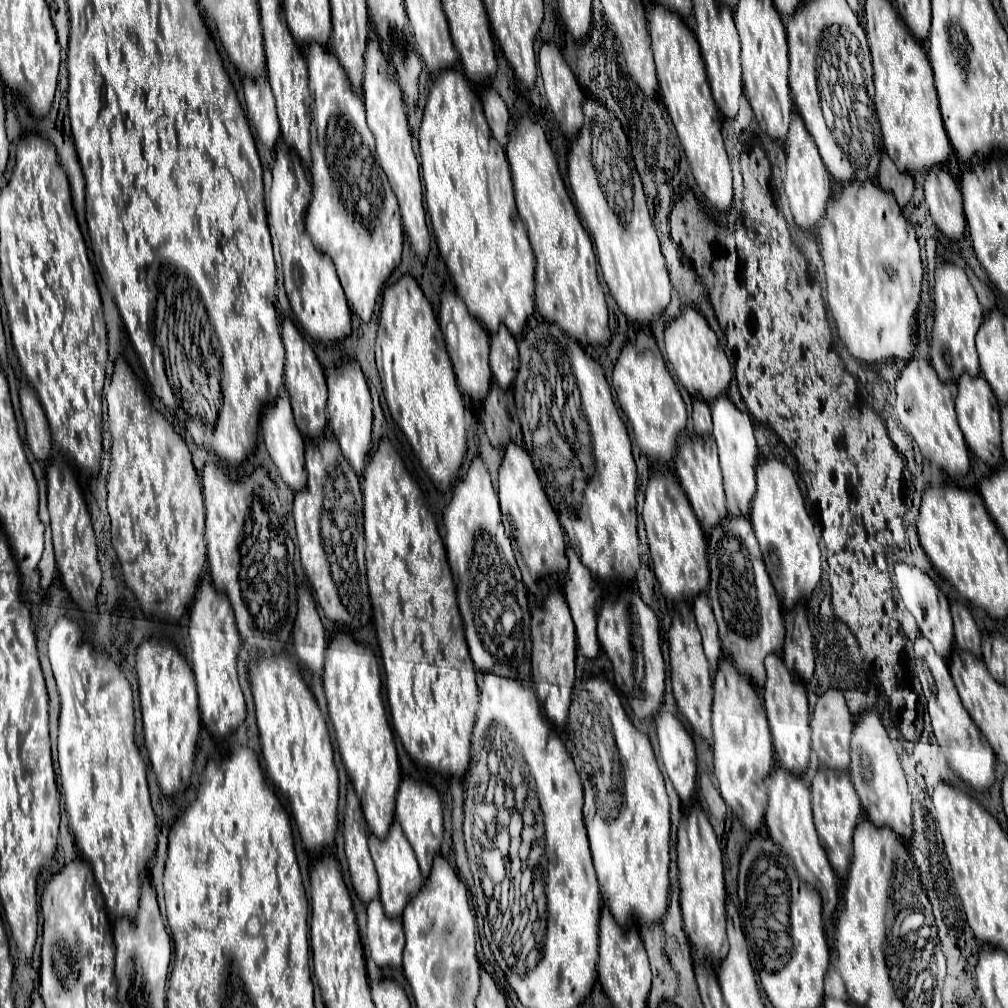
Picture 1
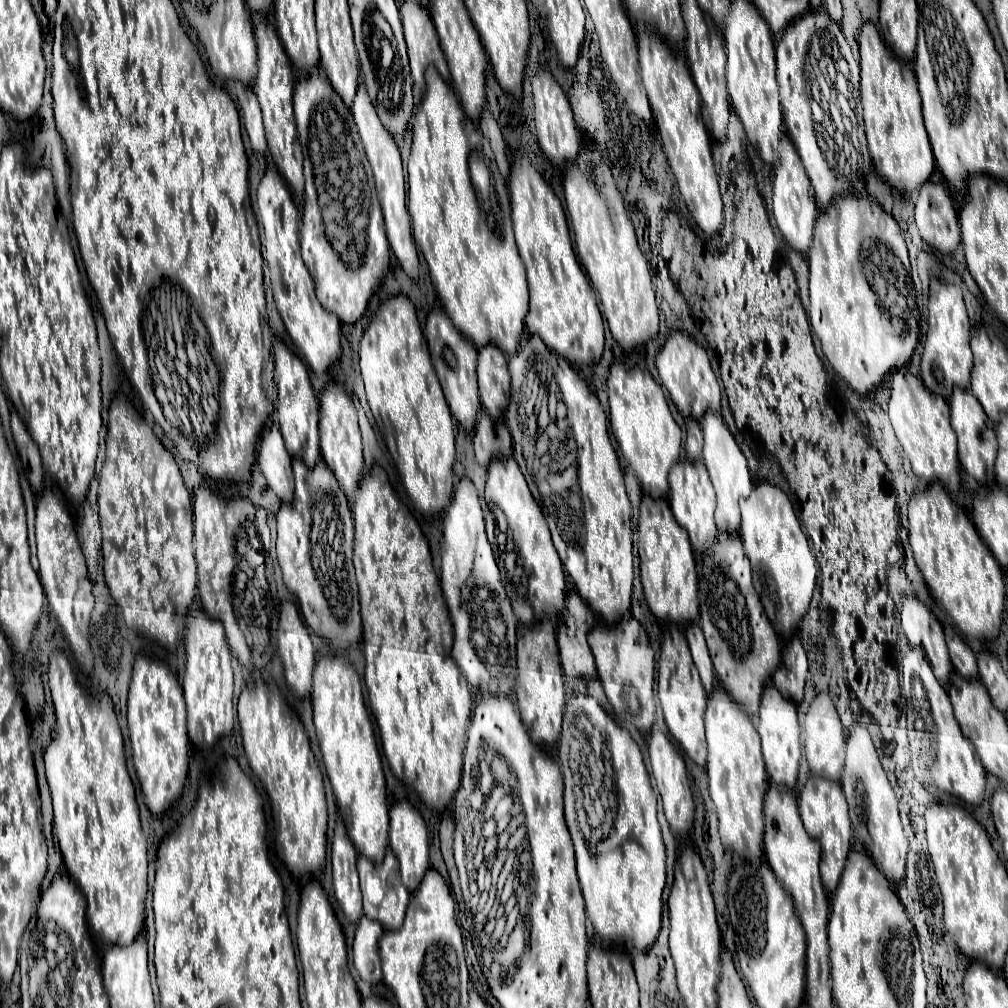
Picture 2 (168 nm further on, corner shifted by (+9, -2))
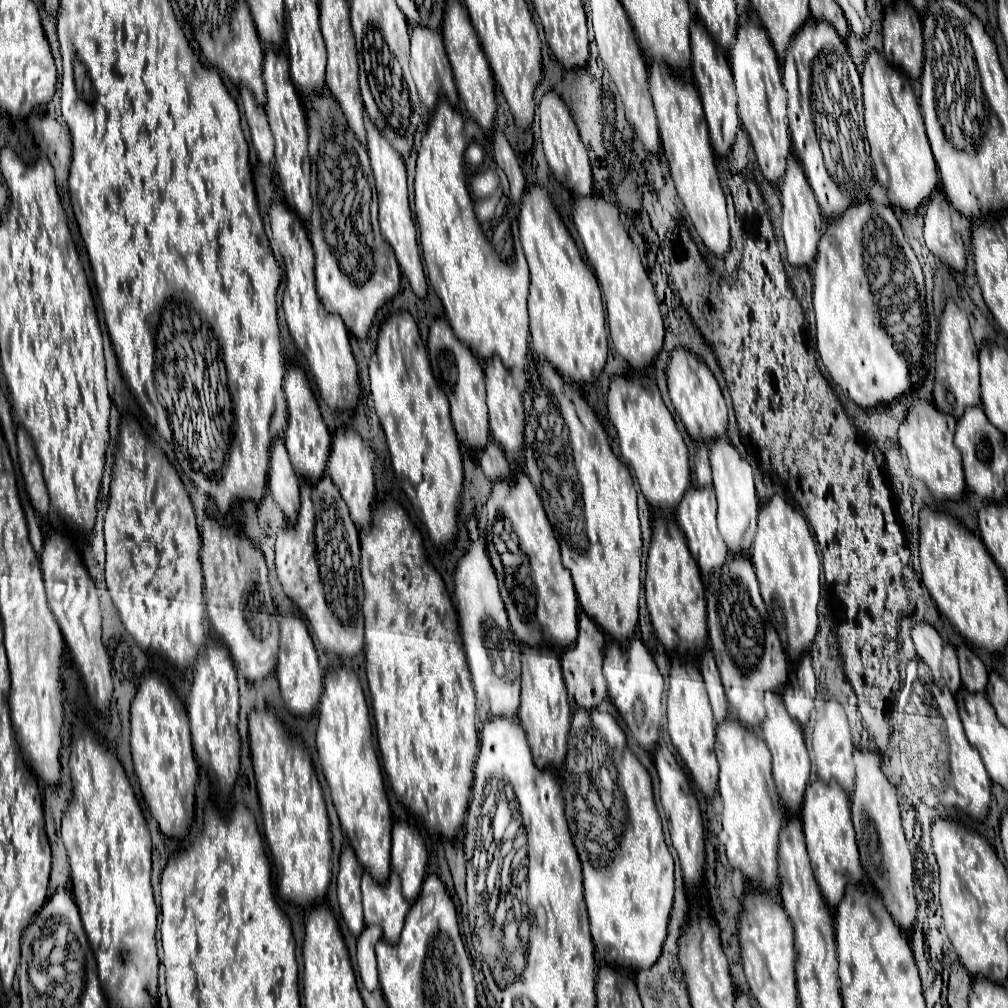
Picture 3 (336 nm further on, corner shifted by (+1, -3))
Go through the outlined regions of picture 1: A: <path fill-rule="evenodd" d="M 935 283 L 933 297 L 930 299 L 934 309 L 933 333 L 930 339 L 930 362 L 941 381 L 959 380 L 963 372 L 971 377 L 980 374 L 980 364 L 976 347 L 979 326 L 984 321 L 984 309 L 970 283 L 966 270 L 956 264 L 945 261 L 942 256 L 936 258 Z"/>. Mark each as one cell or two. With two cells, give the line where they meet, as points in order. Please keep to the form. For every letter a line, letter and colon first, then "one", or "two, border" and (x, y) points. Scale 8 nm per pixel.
A: one

